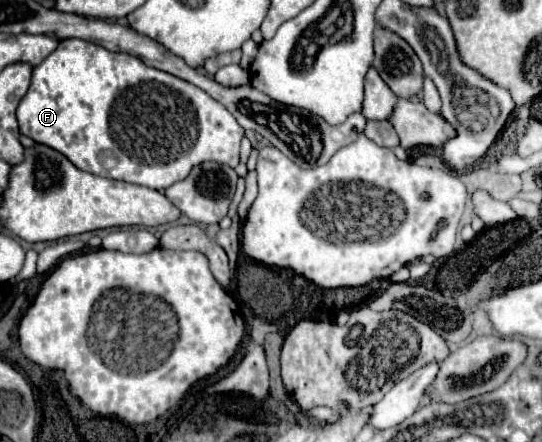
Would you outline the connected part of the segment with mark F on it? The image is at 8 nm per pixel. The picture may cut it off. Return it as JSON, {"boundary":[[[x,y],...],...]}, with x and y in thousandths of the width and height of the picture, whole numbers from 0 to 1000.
{"boundary":[[[118,88],[107,97],[107,106],[74,143],[63,152],[63,170],[59,170],[59,188],[52,210],[37,224],[33,247],[30,247],[30,269],[33,269],[33,292],[41,305],[63,314],[66,324],[81,324],[103,342],[111,342],[118,355],[125,355],[144,382],[162,387],[170,396],[185,396],[185,400],[199,400],[199,405],[218,405],[218,410],[232,410],[232,414],[251,414],[251,419],[266,419],[288,432],[303,432],[310,428],[317,414],[343,405],[343,396],[351,391],[351,382],[358,373],[369,373],[373,364],[402,364],[402,369],[417,369],[424,378],[435,378],[443,355],[443,314],[450,310],[450,292],[439,283],[439,274],[428,265],[428,256],[406,238],[402,229],[395,229],[380,206],[351,192],[347,183],[336,183],[314,165],[299,165],[295,156],[273,152],[269,143],[262,143],[258,133],[232,124],[232,120],[207,120],[185,102],[162,97],[155,88]]]}

